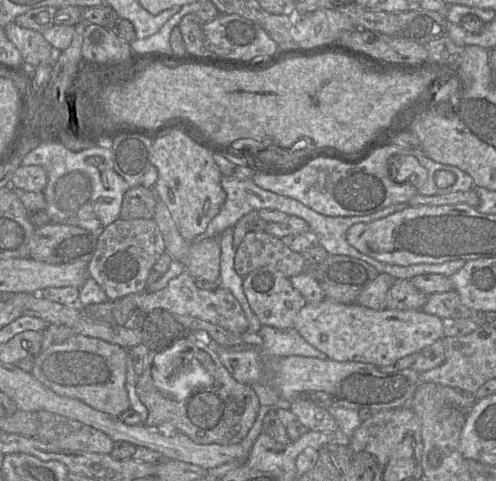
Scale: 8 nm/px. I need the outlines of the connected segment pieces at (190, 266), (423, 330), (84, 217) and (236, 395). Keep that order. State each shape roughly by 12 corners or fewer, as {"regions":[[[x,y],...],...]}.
{"regions":[[[157,199],[165,252],[194,279],[218,283],[219,237],[187,242]],[[328,298],[293,328],[330,360],[393,365],[445,337],[422,309]],[[47,135],[21,166],[47,173],[51,223],[98,238],[130,187],[112,141],[72,151]],[[191,331],[150,350],[145,426],[238,444],[259,398]]]}

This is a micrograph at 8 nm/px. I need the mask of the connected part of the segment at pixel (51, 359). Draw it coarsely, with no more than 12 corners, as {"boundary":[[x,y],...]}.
{"boundary":[[75,334],[34,359],[61,396],[119,417],[127,350]]}

